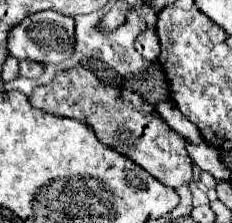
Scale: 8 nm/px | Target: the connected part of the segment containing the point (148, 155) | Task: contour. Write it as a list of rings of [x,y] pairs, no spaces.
[[[75,67],[73,71],[59,73],[49,85],[37,87],[31,95],[31,105],[41,109],[43,113],[73,117],[85,123],[93,129],[95,137],[103,145],[129,157],[167,187],[177,189],[193,181],[193,161],[185,149],[185,139],[169,129],[155,107],[131,89],[103,85],[85,67]]]

